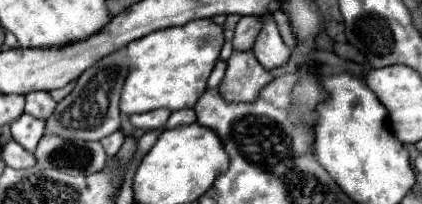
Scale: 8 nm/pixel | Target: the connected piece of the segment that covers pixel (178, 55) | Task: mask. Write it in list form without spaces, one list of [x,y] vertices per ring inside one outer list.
[[[211,18],[193,20],[177,28],[157,30],[145,38],[129,42],[127,50],[131,70],[121,92],[121,112],[131,116],[157,108],[169,108],[171,112],[193,108],[199,96],[207,90],[207,78],[219,60],[223,42],[223,28]]]

